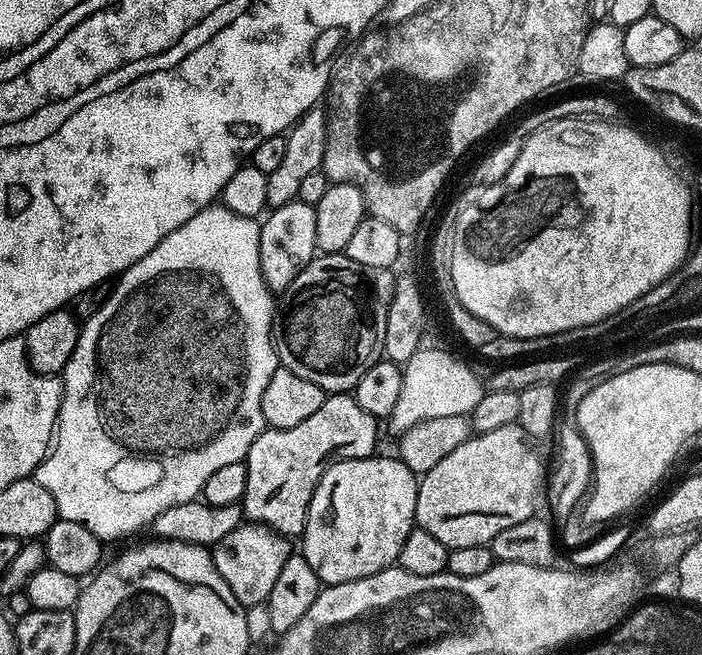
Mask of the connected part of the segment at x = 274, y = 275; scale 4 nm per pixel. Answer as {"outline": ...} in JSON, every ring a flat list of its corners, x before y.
{"outline":[[297,198,281,205,280,208,271,209,263,217,260,225,260,265,266,286,273,294,291,289,294,278,298,278,300,271,309,264,317,252,316,210,313,205]]}

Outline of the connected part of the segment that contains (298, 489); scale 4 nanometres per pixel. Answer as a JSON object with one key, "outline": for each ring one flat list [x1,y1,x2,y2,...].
{"outline":[[325,395,322,406,289,428,268,428,250,446,242,512,251,523,263,525,285,538,303,537,310,498,330,465,373,455,377,417,358,406,355,395]]}

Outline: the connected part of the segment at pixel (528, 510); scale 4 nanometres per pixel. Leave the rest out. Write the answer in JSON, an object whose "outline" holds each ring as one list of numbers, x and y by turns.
{"outline":[[519,422,498,430,476,432,458,450,446,454,434,470,419,477,416,524,434,534,449,550,491,545,494,534,537,515,546,496,546,464,536,457]]}

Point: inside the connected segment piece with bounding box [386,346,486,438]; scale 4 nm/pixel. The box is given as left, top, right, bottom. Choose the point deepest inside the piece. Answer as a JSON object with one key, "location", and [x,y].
{"location":[435,385]}

